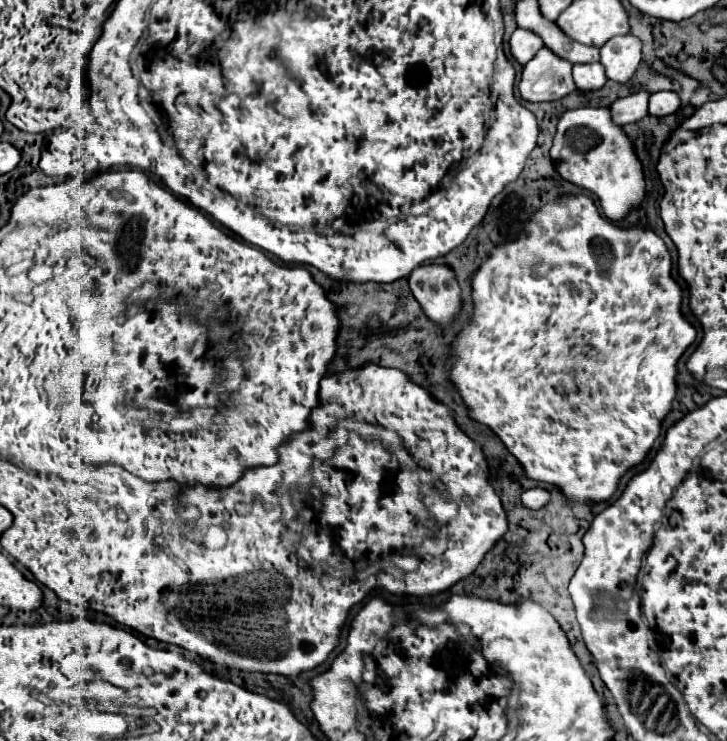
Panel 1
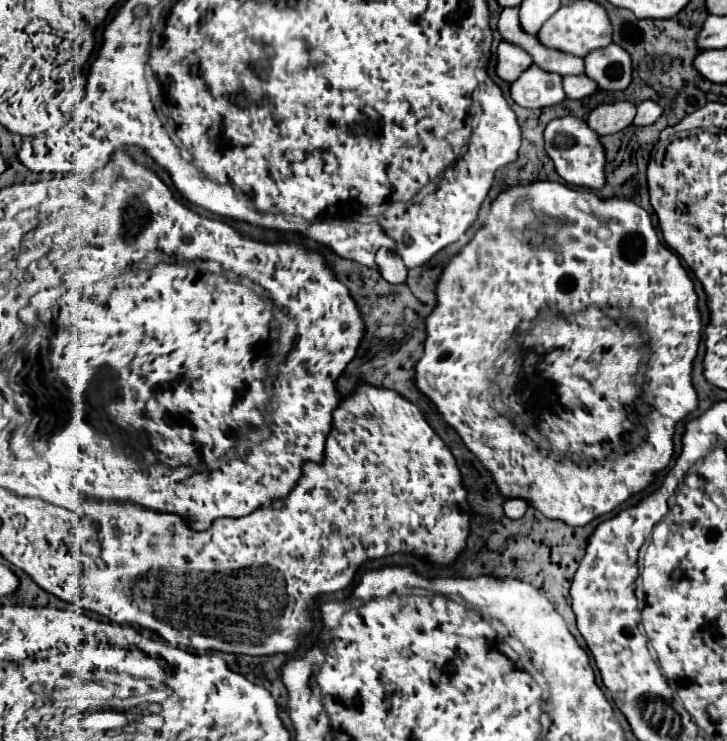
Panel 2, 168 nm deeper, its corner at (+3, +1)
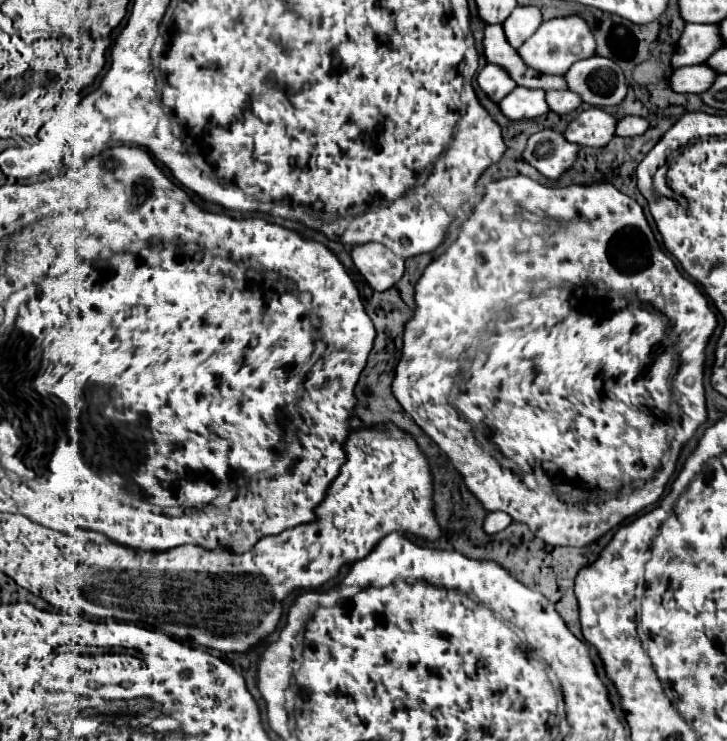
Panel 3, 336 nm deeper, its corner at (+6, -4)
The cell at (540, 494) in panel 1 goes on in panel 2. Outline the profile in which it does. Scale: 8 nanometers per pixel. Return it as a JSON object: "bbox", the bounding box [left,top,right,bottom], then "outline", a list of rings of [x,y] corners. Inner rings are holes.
{"bbox":[504,498,528,520],"outline":[[[516,498],[516,500],[506,500],[506,502],[504,502],[504,514],[506,514],[508,518],[512,518],[512,520],[522,518],[524,512],[526,512],[526,508],[528,508],[528,504],[526,504],[524,500],[520,500],[520,498]]]}

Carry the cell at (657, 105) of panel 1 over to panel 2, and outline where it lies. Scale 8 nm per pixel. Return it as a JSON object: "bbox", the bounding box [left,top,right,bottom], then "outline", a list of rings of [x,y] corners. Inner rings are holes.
{"bbox":[634,100,662,126],"outline":[[[652,100],[640,102],[636,118],[634,118],[634,126],[650,126],[650,124],[654,124],[658,120],[660,114],[662,114],[662,106],[660,104],[656,104]]]}

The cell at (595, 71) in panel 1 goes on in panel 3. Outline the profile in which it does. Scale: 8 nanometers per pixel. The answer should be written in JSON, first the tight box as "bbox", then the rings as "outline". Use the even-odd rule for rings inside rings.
{"bbox":[547,89,583,115],"outline":[[[563,89],[563,91],[549,91],[547,93],[547,103],[549,103],[551,111],[563,115],[563,113],[571,113],[573,109],[577,109],[583,101],[575,91]]]}

